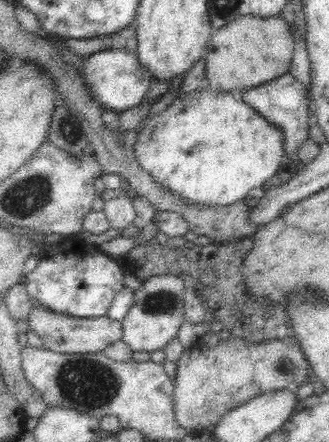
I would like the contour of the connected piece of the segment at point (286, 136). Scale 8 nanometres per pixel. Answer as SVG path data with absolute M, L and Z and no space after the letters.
M289 72L274 81L266 82L262 86L256 86L252 90L241 92L239 98L246 102L250 109L254 110L262 118L266 118L271 126L278 127L282 131L284 142L284 158L289 158L291 153L297 152L310 139L309 117L310 104L312 104L310 88L298 82Z

